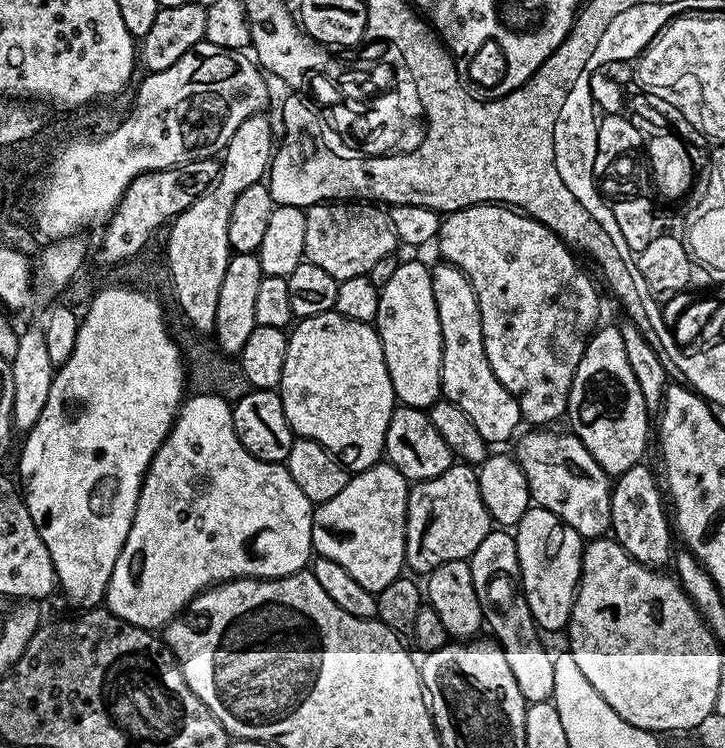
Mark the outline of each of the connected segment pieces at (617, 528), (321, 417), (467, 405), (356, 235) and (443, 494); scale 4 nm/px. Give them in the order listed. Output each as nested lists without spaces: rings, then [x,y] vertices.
[[[641,462],[630,466],[630,470],[619,473],[611,485],[610,518],[611,535],[617,544],[642,566],[664,570],[673,563],[674,528],[670,523],[670,512],[666,507],[666,496],[661,481]]]
[[[335,310],[303,317],[291,329],[286,362],[288,364],[282,366],[278,391],[293,433],[297,437],[321,444],[349,473],[355,474],[381,463],[386,430],[390,426],[393,410],[398,407],[398,401],[390,382],[390,374],[386,370],[380,335],[376,333],[375,327],[372,324],[354,322]]]
[[[433,263],[430,271],[434,286],[434,306],[438,306],[438,322],[442,330],[440,386],[443,399],[454,402],[454,406],[459,406],[464,411],[466,418],[474,422],[478,434],[482,434],[489,446],[504,444],[517,435],[516,427],[522,424],[520,407],[510,390],[506,390],[506,386],[498,382],[486,358],[482,318],[474,286],[470,286],[466,274],[462,274],[462,270],[458,270],[453,264],[439,263]]]
[[[325,202],[314,204],[304,213],[306,246],[304,260],[322,266],[336,281],[367,276],[382,258],[393,255],[398,248],[396,231],[389,213],[372,202]]]
[[[454,462],[445,472],[429,480],[415,481],[408,489],[406,554],[404,563],[413,573],[427,574],[455,560],[471,561],[474,550],[482,546],[494,525],[478,490],[477,469]]]

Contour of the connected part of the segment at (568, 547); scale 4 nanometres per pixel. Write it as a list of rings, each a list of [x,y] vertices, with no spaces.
[[[535,506],[529,507],[526,515],[517,522],[514,535],[518,546],[520,583],[530,606],[530,614],[536,619],[537,629],[545,633],[563,633],[576,601],[585,541],[568,524],[550,514],[550,510]]]

